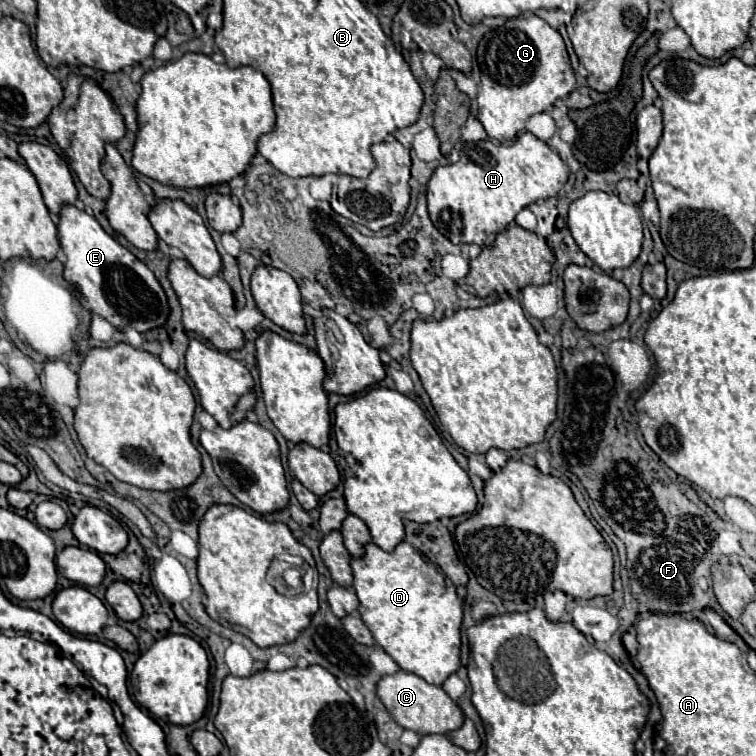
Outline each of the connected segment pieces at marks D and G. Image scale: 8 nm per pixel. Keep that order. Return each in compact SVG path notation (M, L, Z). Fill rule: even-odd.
M400 542L394 552L384 552L376 544L366 544L364 558L352 558L354 590L360 600L360 616L372 630L378 646L382 646L402 670L418 674L428 684L442 686L444 680L460 668L460 624L462 624L462 600L456 594L456 586L436 570L422 552L408 542Z
M536 14L508 20L504 26L484 34L478 46L478 64L482 80L476 98L476 118L486 134L498 142L514 140L524 130L530 116L546 112L556 100L568 96L576 88L574 70L562 36Z

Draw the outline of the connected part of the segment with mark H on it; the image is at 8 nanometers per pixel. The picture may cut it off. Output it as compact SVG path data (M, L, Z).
M522 132L512 144L498 144L490 140L482 142L464 142L460 160L456 164L438 166L428 182L428 212L434 226L452 242L452 244L478 244L494 236L498 230L514 222L516 214L540 198L552 198L568 180L568 166L562 158L548 148L546 142L538 140L530 132Z

